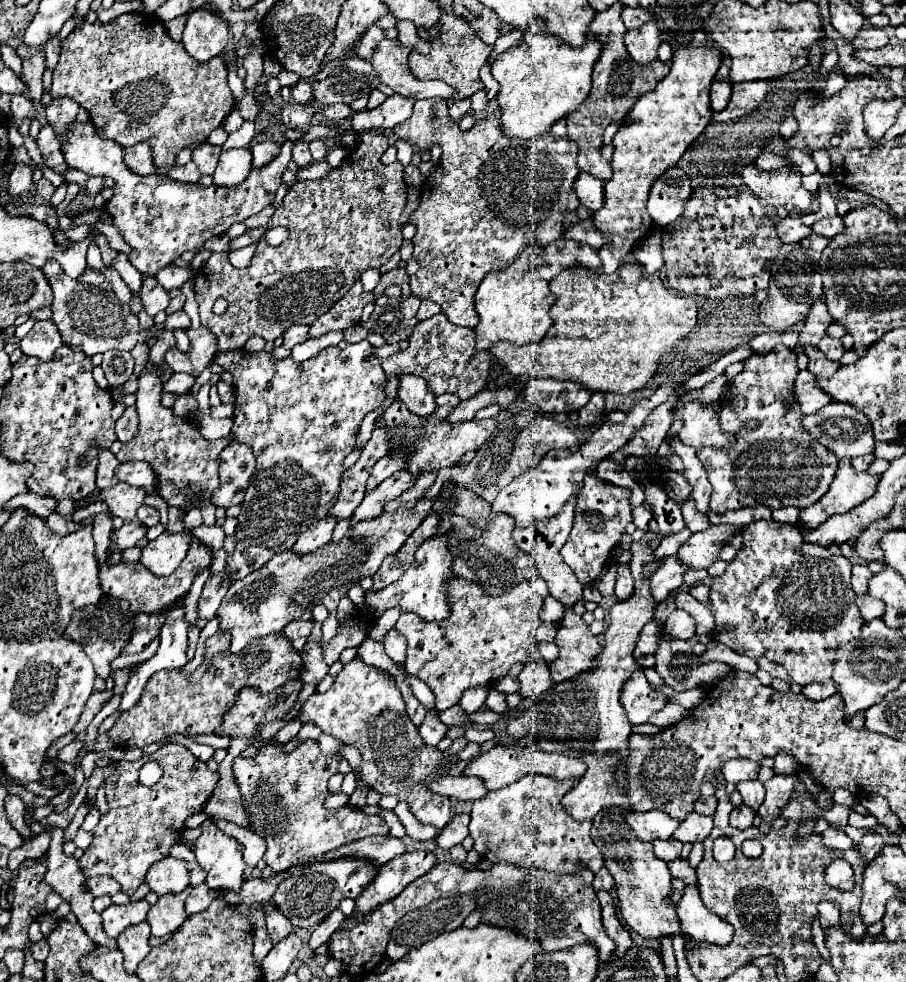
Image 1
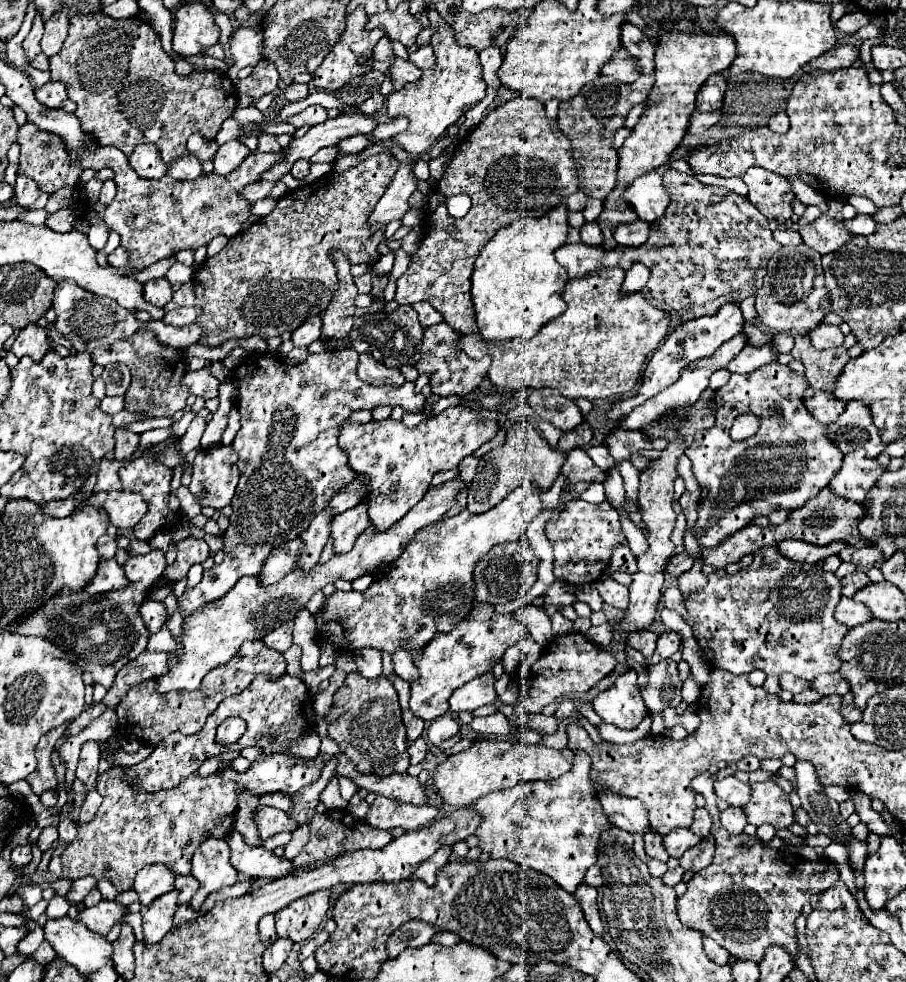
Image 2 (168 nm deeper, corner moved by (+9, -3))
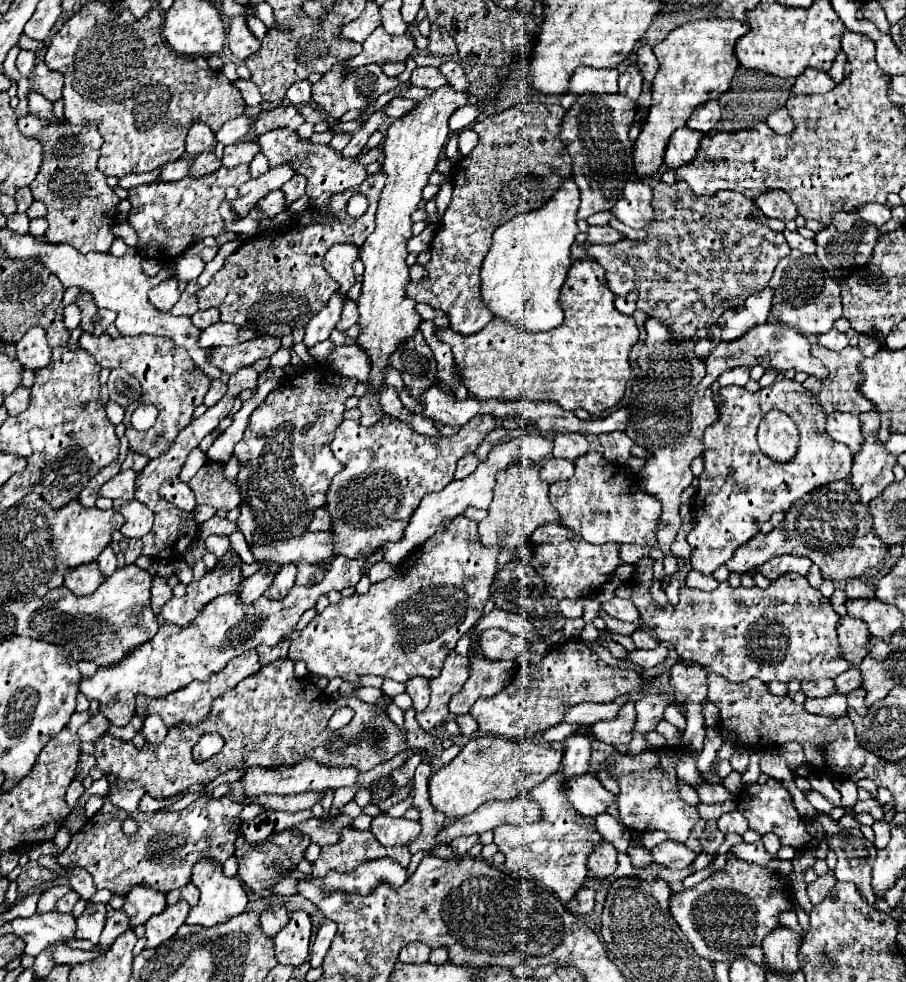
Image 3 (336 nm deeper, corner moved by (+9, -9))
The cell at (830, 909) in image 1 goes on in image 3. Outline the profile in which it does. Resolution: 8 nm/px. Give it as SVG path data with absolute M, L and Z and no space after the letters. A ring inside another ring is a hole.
M826 874L826 876L820 876L818 880L810 882L808 884L808 896L810 896L810 902L816 906L822 902L822 898L832 890L832 886L836 884L836 878L832 874Z

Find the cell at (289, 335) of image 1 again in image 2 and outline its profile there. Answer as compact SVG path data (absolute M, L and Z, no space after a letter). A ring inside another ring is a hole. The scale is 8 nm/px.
M318 314L316 318L310 318L306 324L302 324L292 332L292 342L294 346L310 346L320 336L322 336L322 316Z

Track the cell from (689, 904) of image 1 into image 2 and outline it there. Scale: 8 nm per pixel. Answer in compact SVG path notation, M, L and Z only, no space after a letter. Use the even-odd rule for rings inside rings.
M704 938L704 950L706 950L706 956L716 964L728 964L730 962L730 954L724 948L718 948L718 944L714 940Z

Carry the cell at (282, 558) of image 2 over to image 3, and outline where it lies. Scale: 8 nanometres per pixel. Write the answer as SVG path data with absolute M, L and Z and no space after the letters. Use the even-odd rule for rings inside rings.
M262 564L256 574L252 574L242 582L244 586L240 586L240 600L246 604L252 604L256 598L260 598L268 590L274 576L276 572L272 572L266 564Z

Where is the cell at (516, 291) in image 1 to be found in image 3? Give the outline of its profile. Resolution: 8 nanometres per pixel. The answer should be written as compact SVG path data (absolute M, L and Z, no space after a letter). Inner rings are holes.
M566 180L558 192L538 210L514 216L494 232L492 246L480 268L480 294L484 306L504 322L530 334L558 328L564 320L560 290L570 270L570 246L578 234L576 212L580 192L574 180Z

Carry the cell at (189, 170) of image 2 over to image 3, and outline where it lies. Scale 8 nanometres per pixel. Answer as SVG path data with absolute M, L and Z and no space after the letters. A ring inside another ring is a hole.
M206 152L206 154L200 154L194 158L192 166L190 166L190 178L200 178L200 176L206 176L206 174L212 174L214 170L218 170L222 164L220 160L214 156L214 152Z

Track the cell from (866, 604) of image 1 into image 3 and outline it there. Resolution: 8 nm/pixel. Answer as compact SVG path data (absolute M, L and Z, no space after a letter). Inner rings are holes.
M844 616L838 622L838 640L844 658L848 658L850 664L858 664L866 656L866 642L868 642L868 626L860 622L858 618Z

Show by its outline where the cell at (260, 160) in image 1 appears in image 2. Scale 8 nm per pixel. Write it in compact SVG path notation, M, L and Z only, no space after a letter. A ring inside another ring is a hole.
M260 134L258 140L258 152L280 152L280 144L274 134Z

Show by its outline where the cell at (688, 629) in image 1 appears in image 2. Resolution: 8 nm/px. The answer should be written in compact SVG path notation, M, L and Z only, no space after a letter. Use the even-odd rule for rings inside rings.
M668 632L668 634L662 634L658 638L658 648L656 652L646 660L648 664L652 662L660 662L664 658L670 658L672 654L676 654L680 650L680 636L676 632Z

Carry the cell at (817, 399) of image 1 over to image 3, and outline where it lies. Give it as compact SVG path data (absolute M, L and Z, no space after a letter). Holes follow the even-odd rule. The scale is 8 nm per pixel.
M826 414L826 432L836 440L846 444L852 454L862 446L860 420L856 414Z

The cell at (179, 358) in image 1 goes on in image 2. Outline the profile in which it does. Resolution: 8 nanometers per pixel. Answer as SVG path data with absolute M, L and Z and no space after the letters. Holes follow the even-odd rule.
M204 368L204 370L198 370L198 372L186 372L184 378L182 378L182 384L186 388L190 388L190 392L194 396L202 396L204 400L216 398L218 386L220 386L220 382L212 376L210 368Z

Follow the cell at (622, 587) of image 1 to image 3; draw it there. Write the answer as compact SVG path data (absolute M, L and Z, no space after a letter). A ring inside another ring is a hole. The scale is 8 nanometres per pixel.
M612 598L610 602L602 604L602 610L622 622L636 622L640 618L636 606L632 600L622 600L622 598Z

